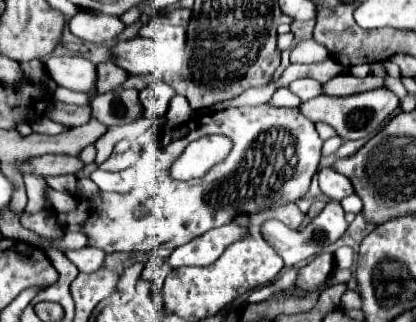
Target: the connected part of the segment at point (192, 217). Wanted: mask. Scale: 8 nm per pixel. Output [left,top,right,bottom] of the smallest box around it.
[55,104,323,254]

